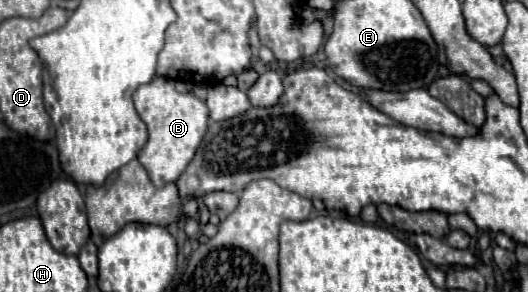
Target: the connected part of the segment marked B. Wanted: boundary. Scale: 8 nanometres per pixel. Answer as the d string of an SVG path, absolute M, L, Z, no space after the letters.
M155 77L151 83L141 85L133 95L133 103L139 117L149 127L149 141L139 151L137 159L147 169L147 175L151 177L155 187L175 183L177 177L185 171L185 167L193 159L207 131L209 119L207 105L193 93L179 93L173 87L173 81L167 77Z

